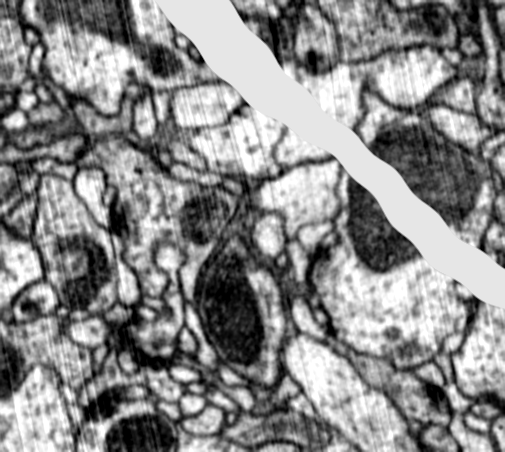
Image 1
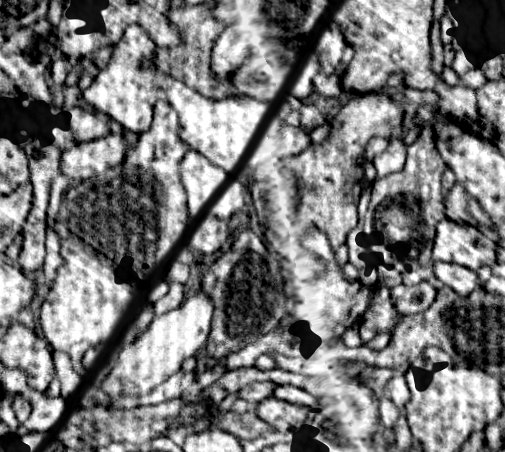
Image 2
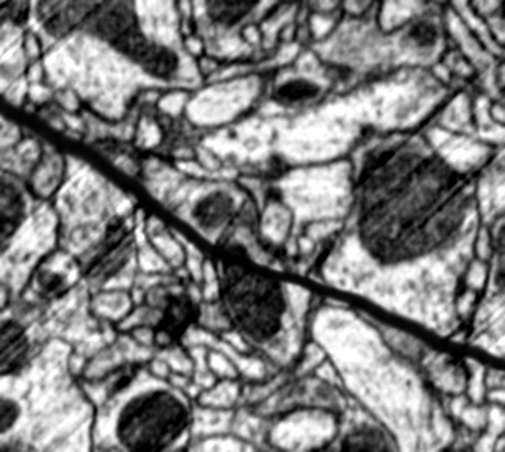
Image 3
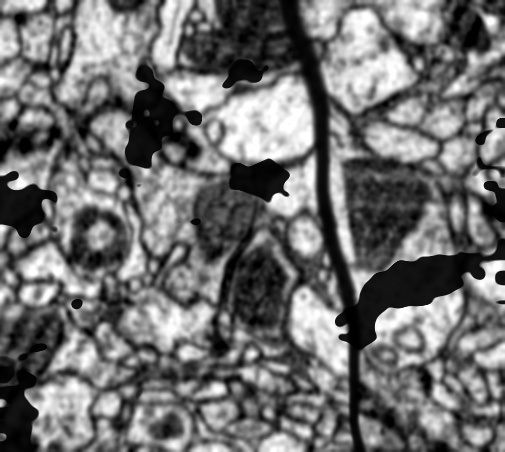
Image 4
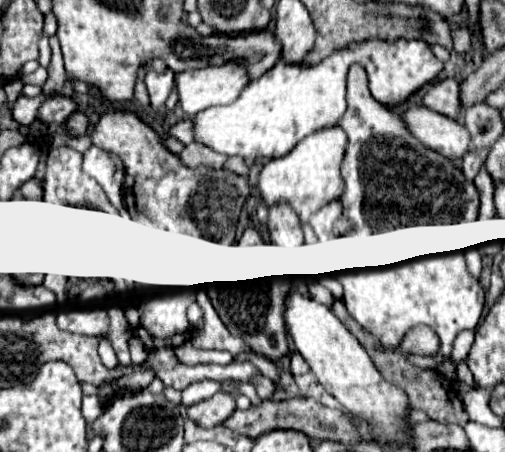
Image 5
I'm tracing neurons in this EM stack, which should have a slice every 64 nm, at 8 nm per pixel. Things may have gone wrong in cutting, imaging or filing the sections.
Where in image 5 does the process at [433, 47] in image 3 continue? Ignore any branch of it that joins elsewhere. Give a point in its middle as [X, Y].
[338, 20]

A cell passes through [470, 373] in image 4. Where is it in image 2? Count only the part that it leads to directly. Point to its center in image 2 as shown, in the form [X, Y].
[22, 407]

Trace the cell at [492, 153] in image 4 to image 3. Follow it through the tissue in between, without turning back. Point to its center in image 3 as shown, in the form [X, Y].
[491, 191]

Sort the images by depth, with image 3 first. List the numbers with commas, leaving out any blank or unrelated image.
3, 1, 5, 2, 4

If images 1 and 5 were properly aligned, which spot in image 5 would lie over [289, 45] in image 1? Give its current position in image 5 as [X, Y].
[273, 53]

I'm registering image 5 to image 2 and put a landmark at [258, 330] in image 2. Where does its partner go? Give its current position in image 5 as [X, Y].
[231, 319]

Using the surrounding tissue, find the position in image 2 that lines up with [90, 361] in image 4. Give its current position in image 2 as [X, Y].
[412, 347]

